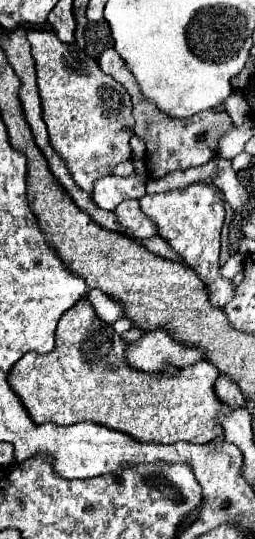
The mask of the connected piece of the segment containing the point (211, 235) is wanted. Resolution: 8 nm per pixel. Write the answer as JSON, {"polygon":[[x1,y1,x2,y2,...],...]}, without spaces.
{"polygon":[[192,183,184,189,174,189,158,195,144,195,140,199,142,211,158,225,158,235,164,237,170,247,186,261,188,267,204,281,210,291,210,301,216,307,224,307,234,297,232,281,220,273,220,231,224,225,224,201,214,187,206,183]]}

